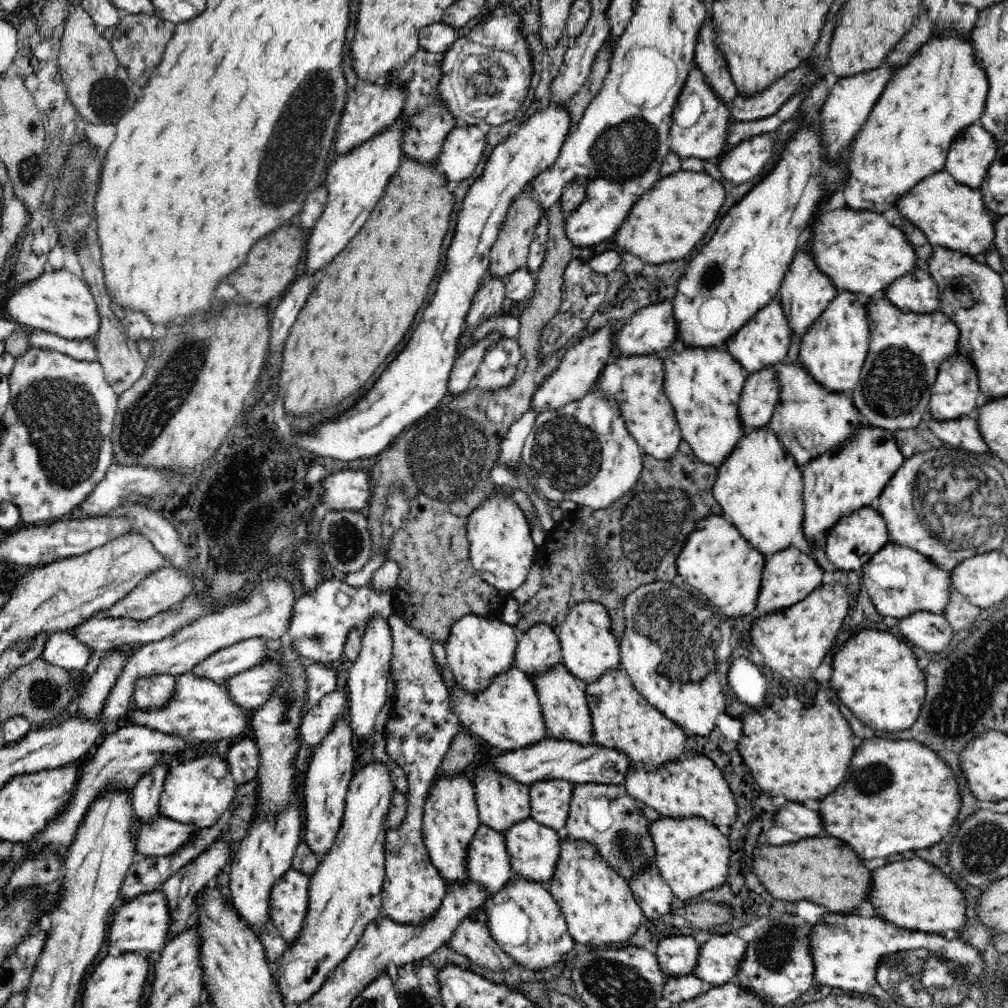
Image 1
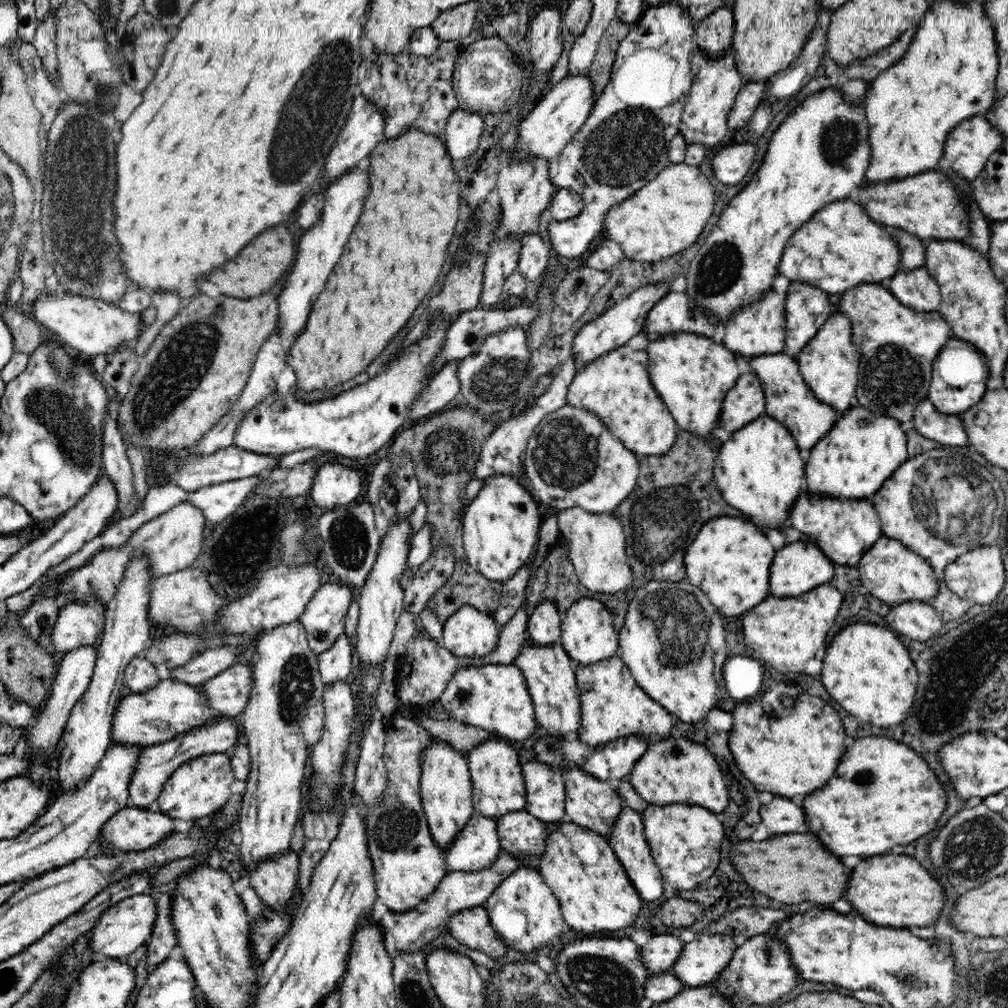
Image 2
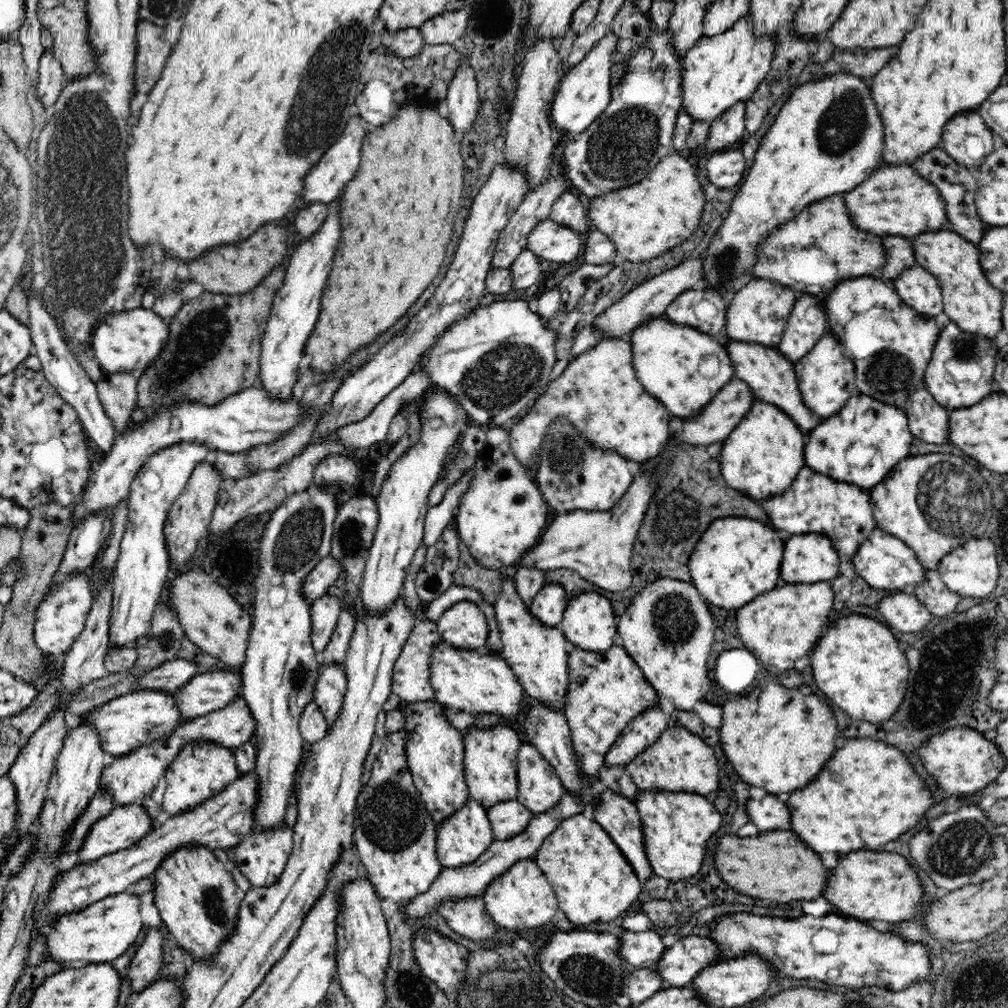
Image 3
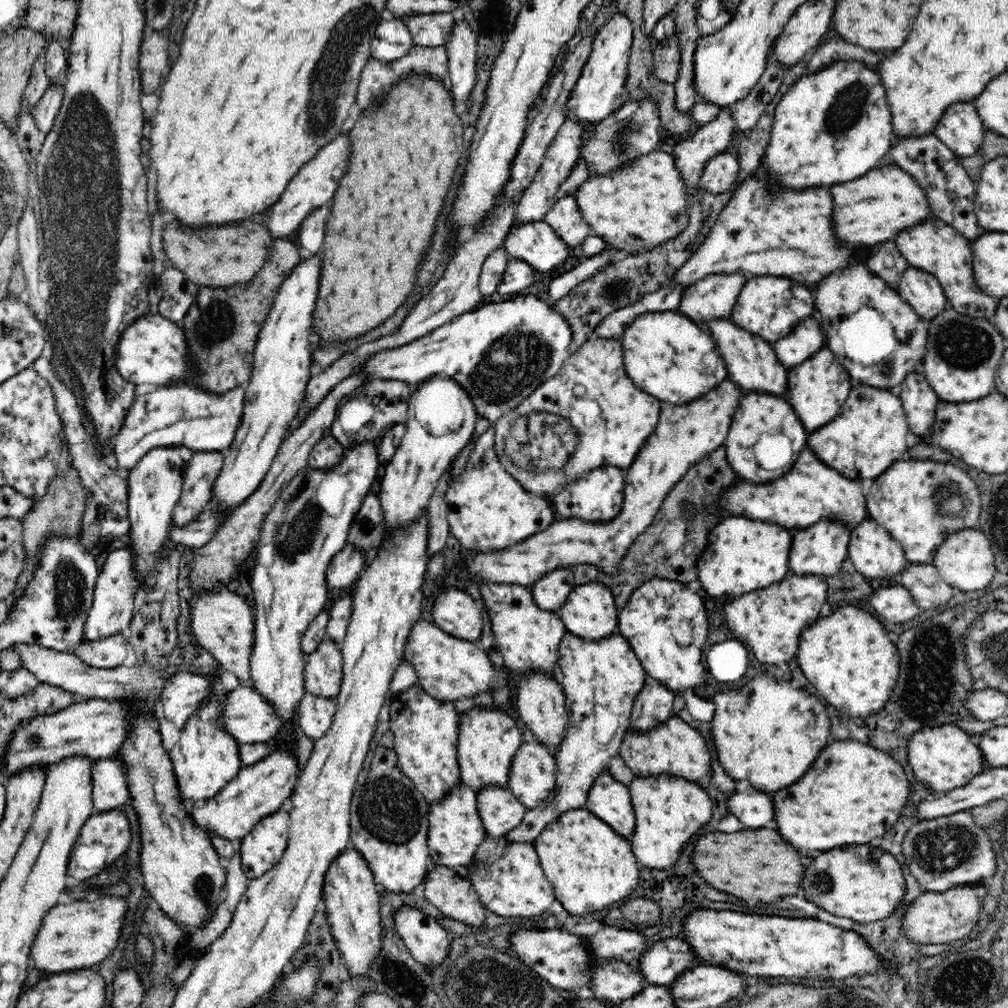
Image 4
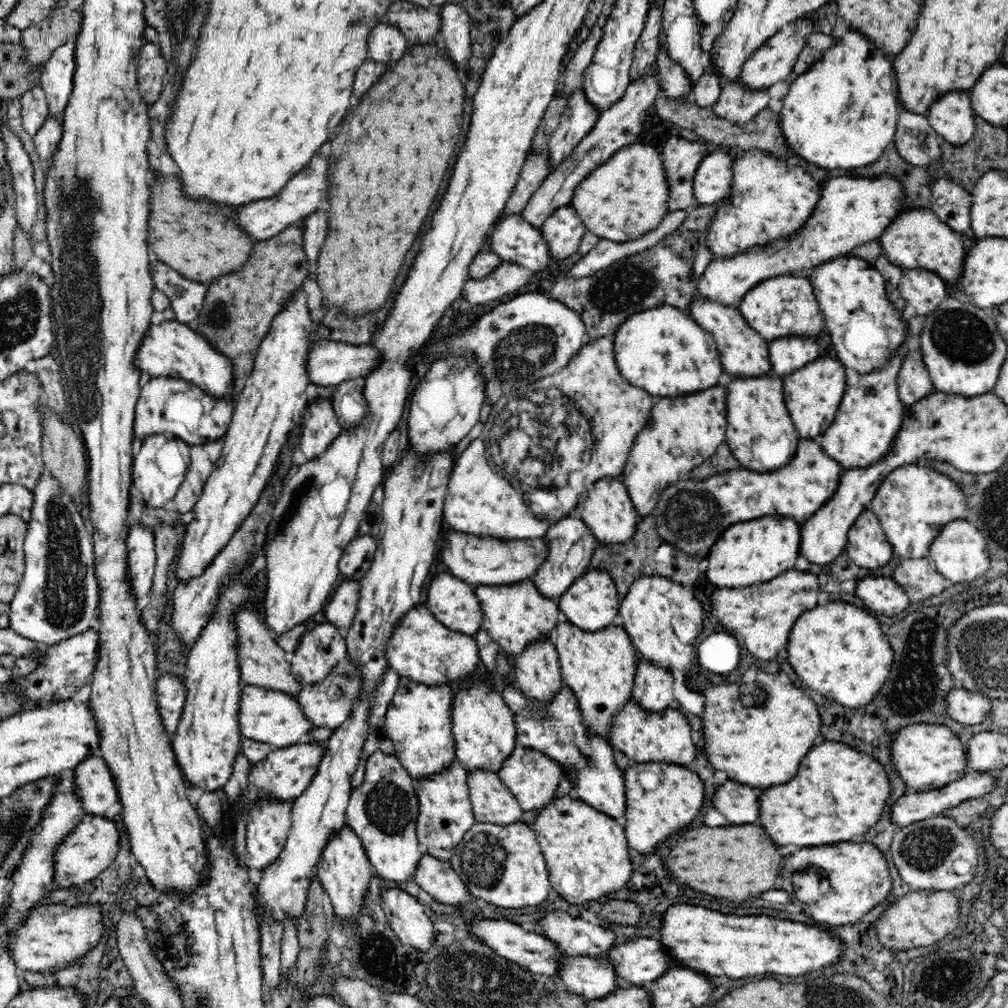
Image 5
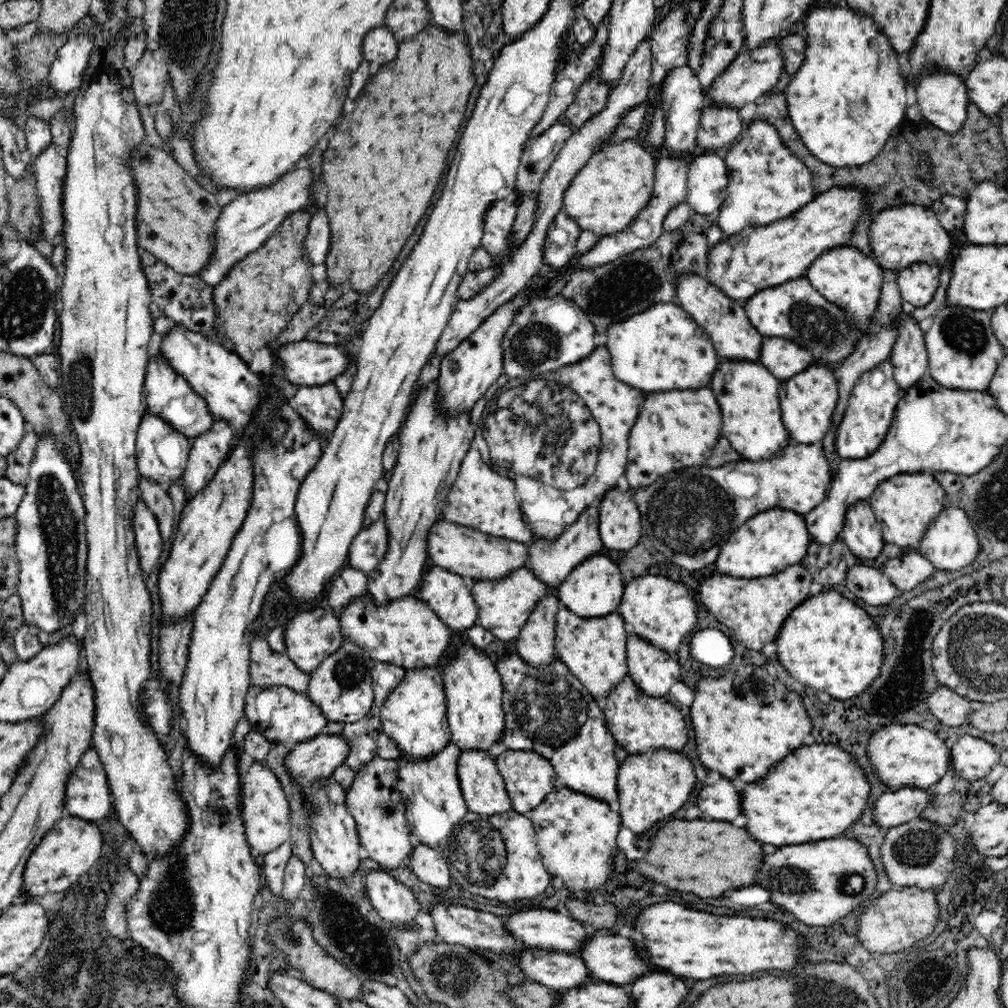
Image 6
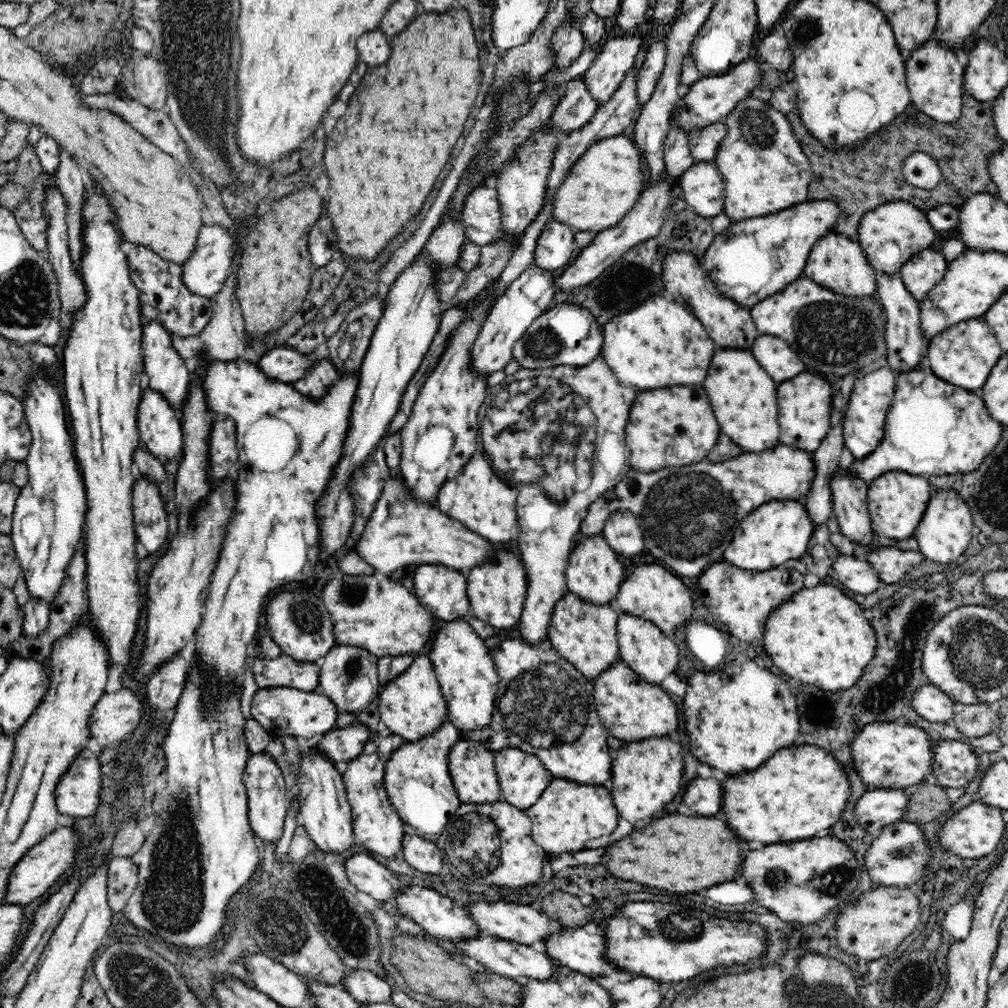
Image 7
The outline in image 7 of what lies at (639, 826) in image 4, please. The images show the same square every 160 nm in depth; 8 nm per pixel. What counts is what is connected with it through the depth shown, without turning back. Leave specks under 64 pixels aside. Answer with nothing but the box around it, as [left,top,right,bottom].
[611,736,684,824]

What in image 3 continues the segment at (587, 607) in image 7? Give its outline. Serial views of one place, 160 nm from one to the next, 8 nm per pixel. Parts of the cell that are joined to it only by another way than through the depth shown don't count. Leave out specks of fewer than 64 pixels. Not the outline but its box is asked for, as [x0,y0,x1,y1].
[404,645,659,920]

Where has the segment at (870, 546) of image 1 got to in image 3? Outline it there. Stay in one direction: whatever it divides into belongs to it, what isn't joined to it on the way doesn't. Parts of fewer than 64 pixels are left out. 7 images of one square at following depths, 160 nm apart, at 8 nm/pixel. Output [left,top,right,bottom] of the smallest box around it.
[760,465,877,558]

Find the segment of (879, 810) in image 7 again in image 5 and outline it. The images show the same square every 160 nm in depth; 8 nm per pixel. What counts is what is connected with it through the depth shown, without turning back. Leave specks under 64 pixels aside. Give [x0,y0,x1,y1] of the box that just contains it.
[892,771,998,827]

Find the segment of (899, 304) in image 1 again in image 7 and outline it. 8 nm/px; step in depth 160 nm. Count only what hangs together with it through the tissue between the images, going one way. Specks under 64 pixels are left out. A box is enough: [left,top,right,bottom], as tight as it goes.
[900,248,947,303]

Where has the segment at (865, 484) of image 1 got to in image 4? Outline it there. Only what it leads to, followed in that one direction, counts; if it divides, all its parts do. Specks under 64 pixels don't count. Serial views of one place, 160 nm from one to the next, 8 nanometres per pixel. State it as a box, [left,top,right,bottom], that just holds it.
[807,384,910,481]

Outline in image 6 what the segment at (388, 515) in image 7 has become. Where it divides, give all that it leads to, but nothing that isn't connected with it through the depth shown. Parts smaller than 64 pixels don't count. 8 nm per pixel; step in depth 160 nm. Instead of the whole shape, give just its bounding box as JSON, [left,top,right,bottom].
[347,514,529,582]

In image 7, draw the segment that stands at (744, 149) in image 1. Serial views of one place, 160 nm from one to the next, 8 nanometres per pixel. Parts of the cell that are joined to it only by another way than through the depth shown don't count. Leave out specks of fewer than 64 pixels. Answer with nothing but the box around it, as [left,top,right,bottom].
[677,161,725,219]

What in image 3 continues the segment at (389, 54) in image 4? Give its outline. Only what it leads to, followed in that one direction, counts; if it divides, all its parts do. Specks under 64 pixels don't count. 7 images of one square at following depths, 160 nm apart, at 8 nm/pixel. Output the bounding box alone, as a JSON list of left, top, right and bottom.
[379,27,425,58]

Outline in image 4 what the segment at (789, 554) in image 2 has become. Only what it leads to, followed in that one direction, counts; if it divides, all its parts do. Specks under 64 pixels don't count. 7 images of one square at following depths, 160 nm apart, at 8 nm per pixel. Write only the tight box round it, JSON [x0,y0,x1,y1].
[788,520,851,576]

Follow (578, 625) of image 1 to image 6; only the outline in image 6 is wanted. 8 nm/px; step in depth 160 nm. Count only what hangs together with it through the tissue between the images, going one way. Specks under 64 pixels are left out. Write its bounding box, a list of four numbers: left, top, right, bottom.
[557,552,625,618]

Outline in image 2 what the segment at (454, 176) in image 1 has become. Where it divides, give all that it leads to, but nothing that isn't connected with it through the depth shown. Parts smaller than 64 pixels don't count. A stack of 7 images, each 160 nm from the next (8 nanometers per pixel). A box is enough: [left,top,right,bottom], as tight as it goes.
[442,108,484,160]

